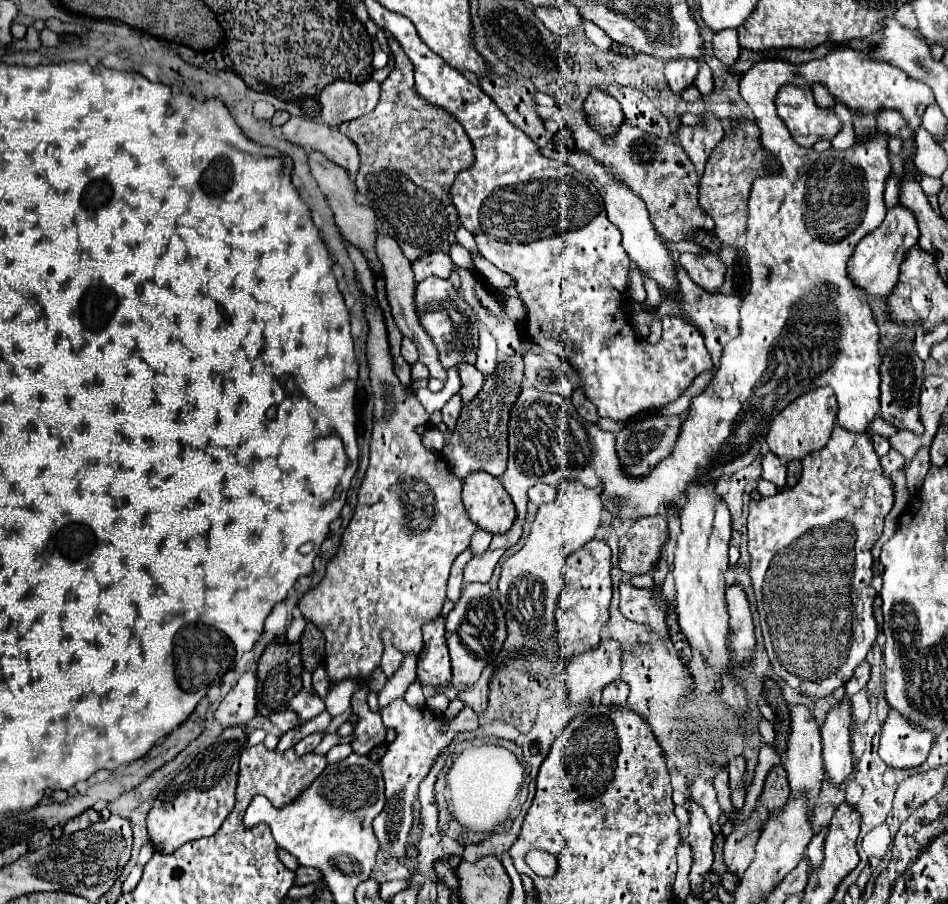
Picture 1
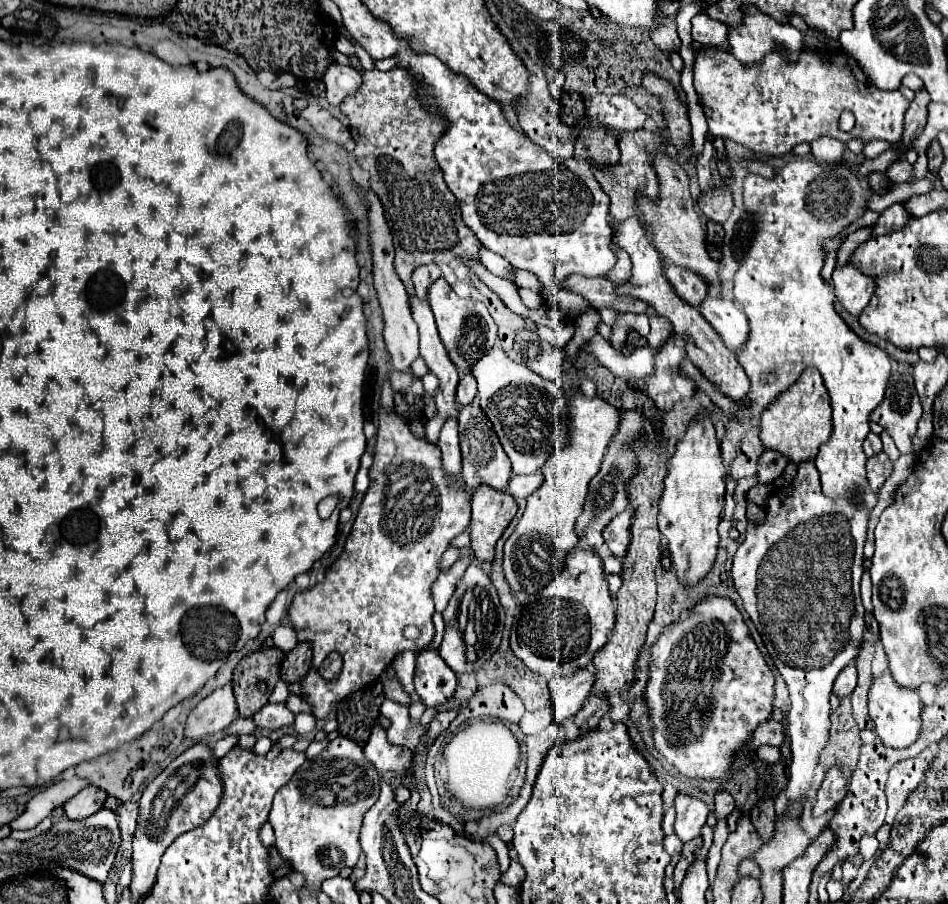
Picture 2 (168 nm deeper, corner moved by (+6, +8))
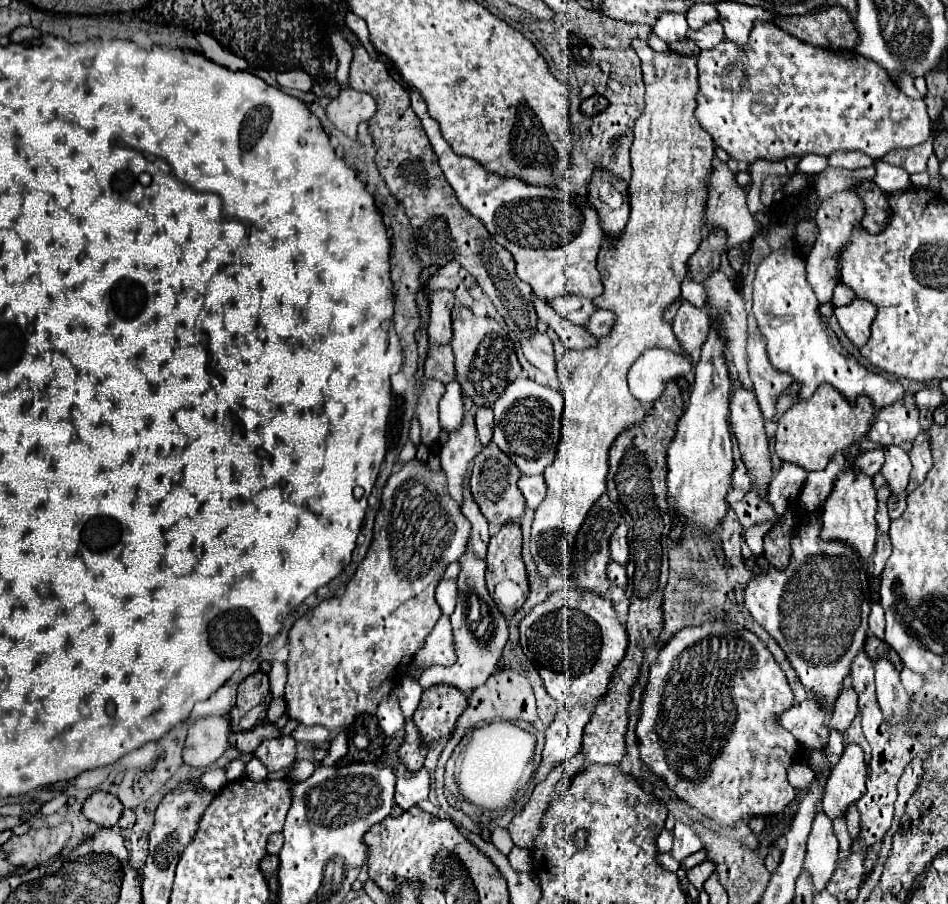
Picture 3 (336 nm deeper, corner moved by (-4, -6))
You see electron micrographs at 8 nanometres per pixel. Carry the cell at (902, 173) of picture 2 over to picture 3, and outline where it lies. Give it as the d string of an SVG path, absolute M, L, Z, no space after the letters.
M883 160L876 161L875 164L875 178L873 182L877 186L881 186L883 192L899 192L901 188L907 190L911 180L909 180L909 174L903 170L903 168L895 168L893 164L887 164Z

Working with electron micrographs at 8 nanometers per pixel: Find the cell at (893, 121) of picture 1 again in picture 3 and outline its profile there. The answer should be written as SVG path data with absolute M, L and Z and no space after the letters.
M757 20L745 48L731 44L731 40L725 38L715 48L701 50L697 66L699 92L695 116L701 128L711 134L715 146L747 164L759 158L783 160L789 156L803 158L805 154L829 156L839 150L861 150L867 156L881 160L891 150L913 148L931 136L925 100L909 98L891 78L887 86L887 72L883 72L879 64L869 62L853 50L827 50L805 44L769 22Z

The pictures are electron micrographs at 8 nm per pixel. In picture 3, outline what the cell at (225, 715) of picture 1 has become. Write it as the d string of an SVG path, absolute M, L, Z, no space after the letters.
M211 716L197 720L189 728L183 750L183 762L191 768L205 768L213 764L225 752L227 738L229 738L227 718Z

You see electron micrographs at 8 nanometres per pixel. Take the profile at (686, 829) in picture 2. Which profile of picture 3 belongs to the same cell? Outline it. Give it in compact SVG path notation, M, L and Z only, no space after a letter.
M677 822L673 828L673 848L671 848L671 856L673 860L681 862L683 858L687 858L693 852L699 852L703 848L701 840L697 838L697 834L693 832L693 828L689 824Z

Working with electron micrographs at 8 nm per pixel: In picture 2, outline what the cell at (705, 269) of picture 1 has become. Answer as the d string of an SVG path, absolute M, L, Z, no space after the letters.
M669 264L665 270L665 276L675 288L675 292L691 306L699 306L699 302L707 296L707 282L703 282L699 274L691 274L689 270L683 270L681 266Z

